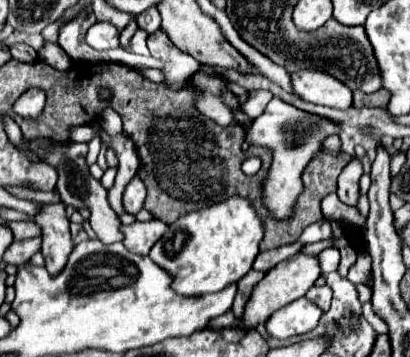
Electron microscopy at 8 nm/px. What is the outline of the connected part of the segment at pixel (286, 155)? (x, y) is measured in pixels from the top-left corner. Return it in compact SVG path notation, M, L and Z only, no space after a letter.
M273 98L265 112L253 120L251 128L247 130L247 142L265 146L273 150L273 164L269 170L269 176L265 178L265 202L267 208L275 218L289 218L293 214L293 204L297 202L297 196L301 194L301 172L307 166L307 162L313 158L315 152L321 150L323 138L337 134L339 126L333 124L327 118L315 116L315 114L305 114L303 110L297 110L291 104L285 104L279 98Z

